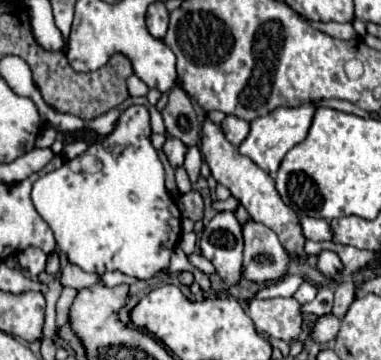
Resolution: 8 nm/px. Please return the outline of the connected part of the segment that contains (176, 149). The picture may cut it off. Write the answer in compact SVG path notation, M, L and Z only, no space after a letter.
M167 138L165 146L163 146L163 152L167 154L171 166L173 168L179 168L179 166L183 166L183 160L185 160L185 154L187 154L187 146L181 140Z

